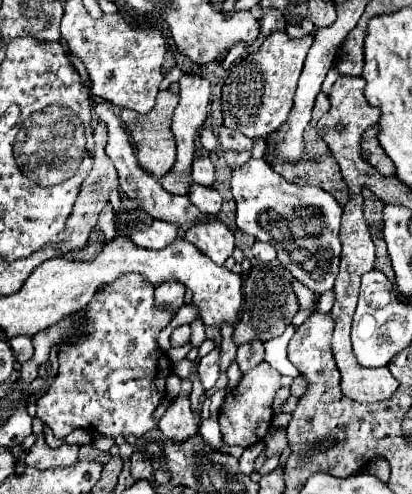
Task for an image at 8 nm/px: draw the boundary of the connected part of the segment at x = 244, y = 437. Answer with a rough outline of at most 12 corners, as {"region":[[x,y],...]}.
{"region":[[265,361],[243,375],[219,411],[225,445],[267,435],[281,373]]}

